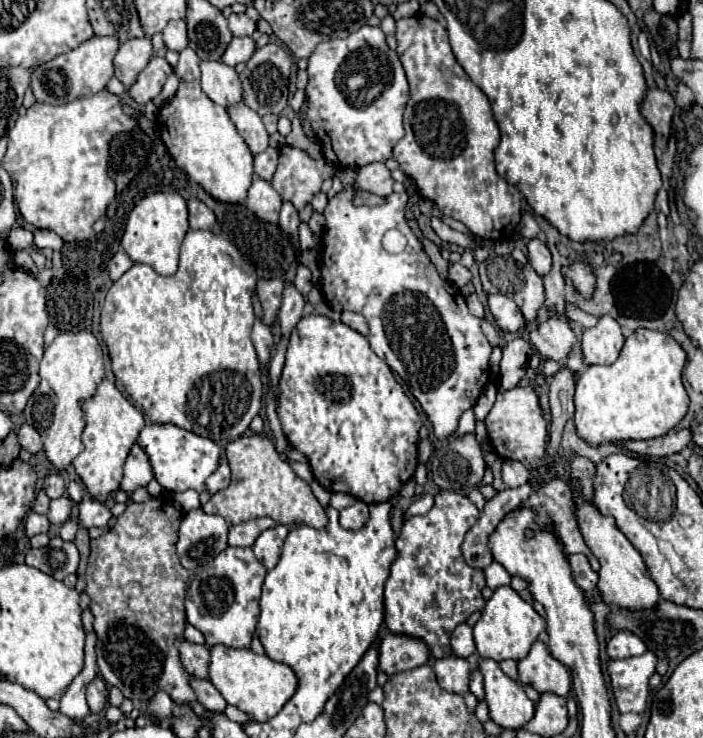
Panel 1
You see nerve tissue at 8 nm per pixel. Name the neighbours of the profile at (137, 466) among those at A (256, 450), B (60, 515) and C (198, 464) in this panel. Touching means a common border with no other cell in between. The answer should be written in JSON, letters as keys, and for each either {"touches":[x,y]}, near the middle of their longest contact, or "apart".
{"A":"apart","B":"apart","C":{"touches":[147,458]}}

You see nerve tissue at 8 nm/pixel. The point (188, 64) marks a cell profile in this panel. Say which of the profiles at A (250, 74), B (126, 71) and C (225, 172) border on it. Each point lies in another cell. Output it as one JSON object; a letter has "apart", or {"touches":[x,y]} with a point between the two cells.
{"A":"apart","B":"apart","C":{"touches":[189,80]}}

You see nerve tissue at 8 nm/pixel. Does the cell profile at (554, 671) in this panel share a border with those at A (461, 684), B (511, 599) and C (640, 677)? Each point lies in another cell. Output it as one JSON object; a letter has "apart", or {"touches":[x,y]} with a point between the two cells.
{"A":"apart","B":{"touches":[529,650]},"C":"apart"}

